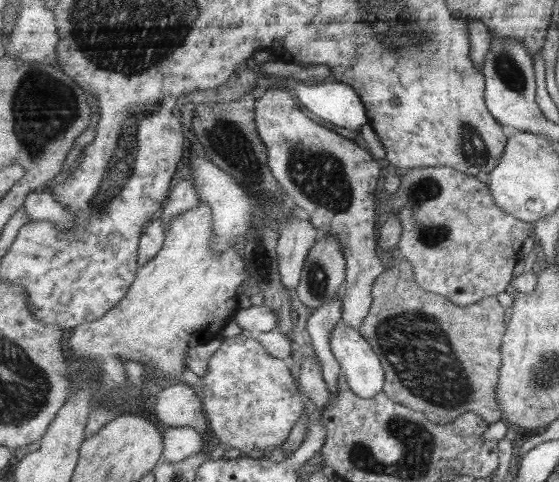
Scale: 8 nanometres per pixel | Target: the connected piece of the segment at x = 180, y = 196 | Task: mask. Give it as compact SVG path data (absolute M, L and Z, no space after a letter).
M182 179L180 180L172 190L170 190L170 193L168 194L169 198L167 198L168 203L166 206L164 206L163 209L160 210L158 216L158 219L162 221L163 227L166 228L166 234L167 229L170 226L170 223L179 215L186 212L189 208L195 208L195 206L198 206L200 203L200 199L198 196L198 193L196 192L193 179Z

